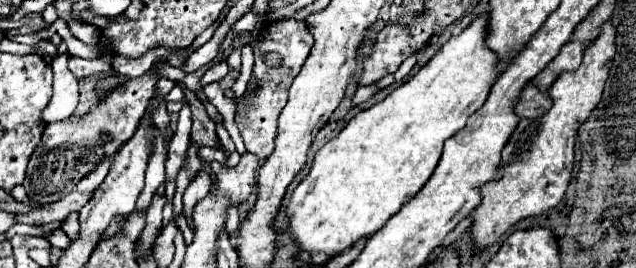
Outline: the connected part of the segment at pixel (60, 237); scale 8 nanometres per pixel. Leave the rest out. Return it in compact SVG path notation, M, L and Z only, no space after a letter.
M62 229L52 231L52 235L50 235L50 239L48 239L48 241L50 241L50 245L52 245L52 247L58 247L58 249L62 249L62 251L64 251L64 249L68 247L68 243L70 243L70 239L66 237L66 233L64 233Z

